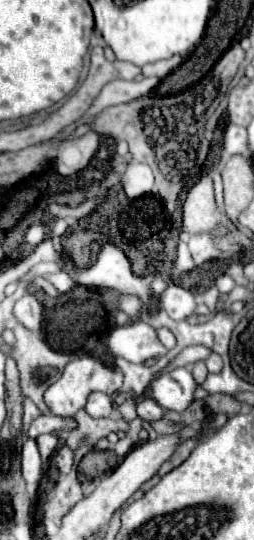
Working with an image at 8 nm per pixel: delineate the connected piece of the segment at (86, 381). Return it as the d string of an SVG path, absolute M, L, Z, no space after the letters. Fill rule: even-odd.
M82 353L73 358L73 362L65 368L65 372L61 374L61 378L51 384L45 394L43 400L49 408L49 412L57 414L57 416L75 416L81 408L85 408L87 404L87 396L91 392L105 392L105 394L115 394L121 388L121 370L119 368L109 368L105 366L99 358L93 358L90 354Z

